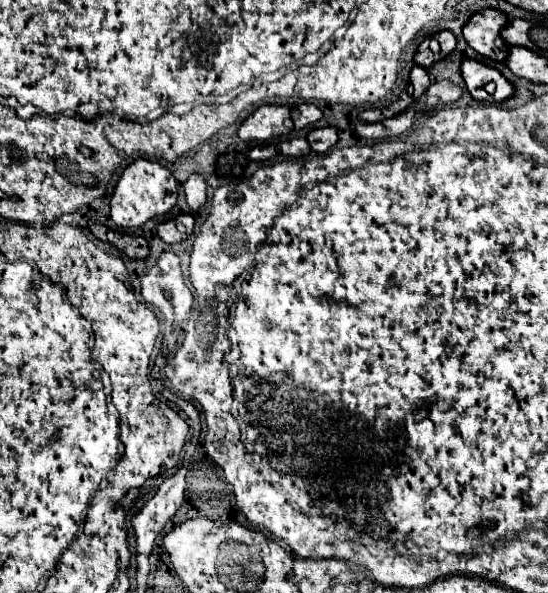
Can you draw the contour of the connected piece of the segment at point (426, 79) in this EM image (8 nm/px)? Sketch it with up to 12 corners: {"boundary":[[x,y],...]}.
{"boundary":[[418,65],[410,73],[410,83],[418,91],[432,85],[428,71]]}

